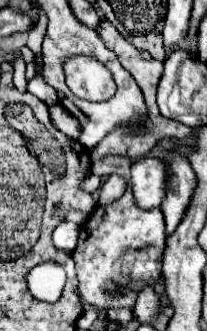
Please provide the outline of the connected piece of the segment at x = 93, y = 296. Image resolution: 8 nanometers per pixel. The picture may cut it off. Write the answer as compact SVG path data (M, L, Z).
M126 188L124 196L114 202L98 206L80 226L78 244L72 252L80 298L100 312L106 312L108 308L132 310L138 294L160 280L164 240L166 230L160 208L152 208L148 212L140 210L134 204L130 188Z

